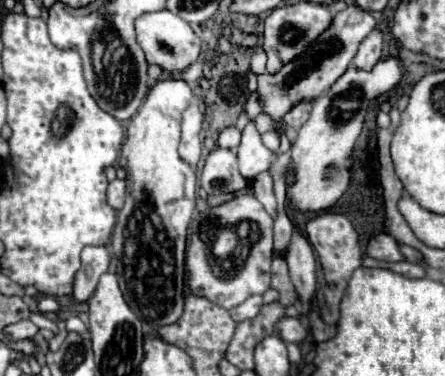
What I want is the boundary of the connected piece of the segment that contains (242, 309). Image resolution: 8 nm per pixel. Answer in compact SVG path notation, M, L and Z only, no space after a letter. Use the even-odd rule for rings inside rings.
M252 295L248 297L242 305L230 309L230 315L234 321L244 321L244 319L252 319L256 317L256 313L260 313L264 301L262 301L262 295Z

